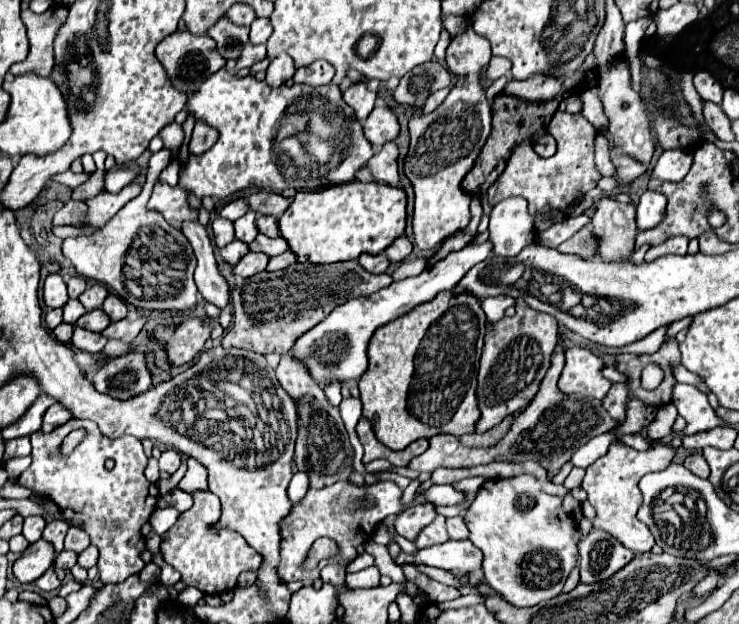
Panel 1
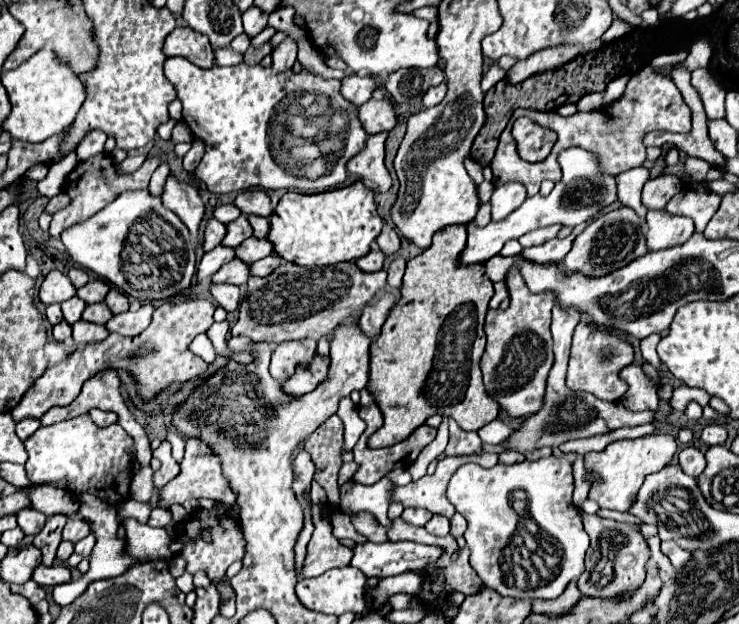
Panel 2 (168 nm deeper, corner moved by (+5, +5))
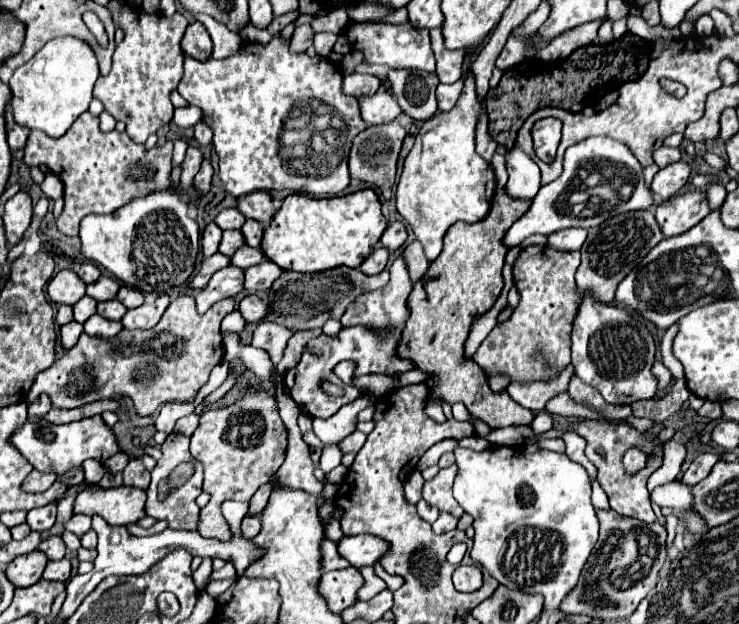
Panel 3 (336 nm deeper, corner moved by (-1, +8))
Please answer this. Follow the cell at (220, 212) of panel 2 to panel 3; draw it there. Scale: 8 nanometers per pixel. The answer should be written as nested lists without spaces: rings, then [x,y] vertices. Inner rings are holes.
[[[226,208],[222,210],[216,220],[214,220],[222,230],[234,230],[234,228],[242,228],[242,224],[246,222],[246,218],[242,216],[242,212],[238,208]]]

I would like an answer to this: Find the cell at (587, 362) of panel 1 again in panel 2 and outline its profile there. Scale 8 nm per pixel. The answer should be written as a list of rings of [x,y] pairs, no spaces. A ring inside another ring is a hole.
[[[588,321],[578,323],[572,339],[572,353],[568,363],[566,385],[572,391],[586,391],[604,401],[618,401],[628,391],[626,381],[620,379],[620,371],[634,361],[634,347],[610,329],[596,327]]]

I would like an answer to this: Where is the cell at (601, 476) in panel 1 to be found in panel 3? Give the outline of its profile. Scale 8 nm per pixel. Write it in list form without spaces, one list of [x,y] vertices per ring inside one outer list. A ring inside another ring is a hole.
[[[638,448],[626,450],[622,460],[624,460],[622,464],[624,464],[626,474],[636,474],[638,470],[642,470],[642,466],[646,466],[646,454],[642,454],[642,450],[638,450]]]

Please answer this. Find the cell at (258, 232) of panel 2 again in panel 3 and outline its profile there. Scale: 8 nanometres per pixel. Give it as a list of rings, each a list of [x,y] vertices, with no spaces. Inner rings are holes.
[[[246,220],[244,226],[242,226],[242,234],[246,238],[246,244],[252,246],[252,248],[258,248],[260,242],[262,242],[262,224],[260,222],[254,222],[254,220]]]

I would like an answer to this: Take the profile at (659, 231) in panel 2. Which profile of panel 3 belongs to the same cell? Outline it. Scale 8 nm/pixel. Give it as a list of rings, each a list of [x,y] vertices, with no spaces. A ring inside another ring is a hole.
[[[698,190],[682,194],[678,198],[670,198],[668,202],[656,208],[656,220],[666,238],[668,236],[672,238],[690,230],[708,214],[710,214],[710,208],[704,198],[704,192],[698,192]]]

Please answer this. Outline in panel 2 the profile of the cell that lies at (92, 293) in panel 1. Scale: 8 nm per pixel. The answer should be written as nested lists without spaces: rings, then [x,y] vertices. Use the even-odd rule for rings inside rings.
[[[94,279],[94,281],[88,281],[84,287],[78,289],[78,297],[90,305],[90,303],[104,301],[104,297],[106,297],[108,291],[110,291],[110,287],[108,287],[106,281]]]

